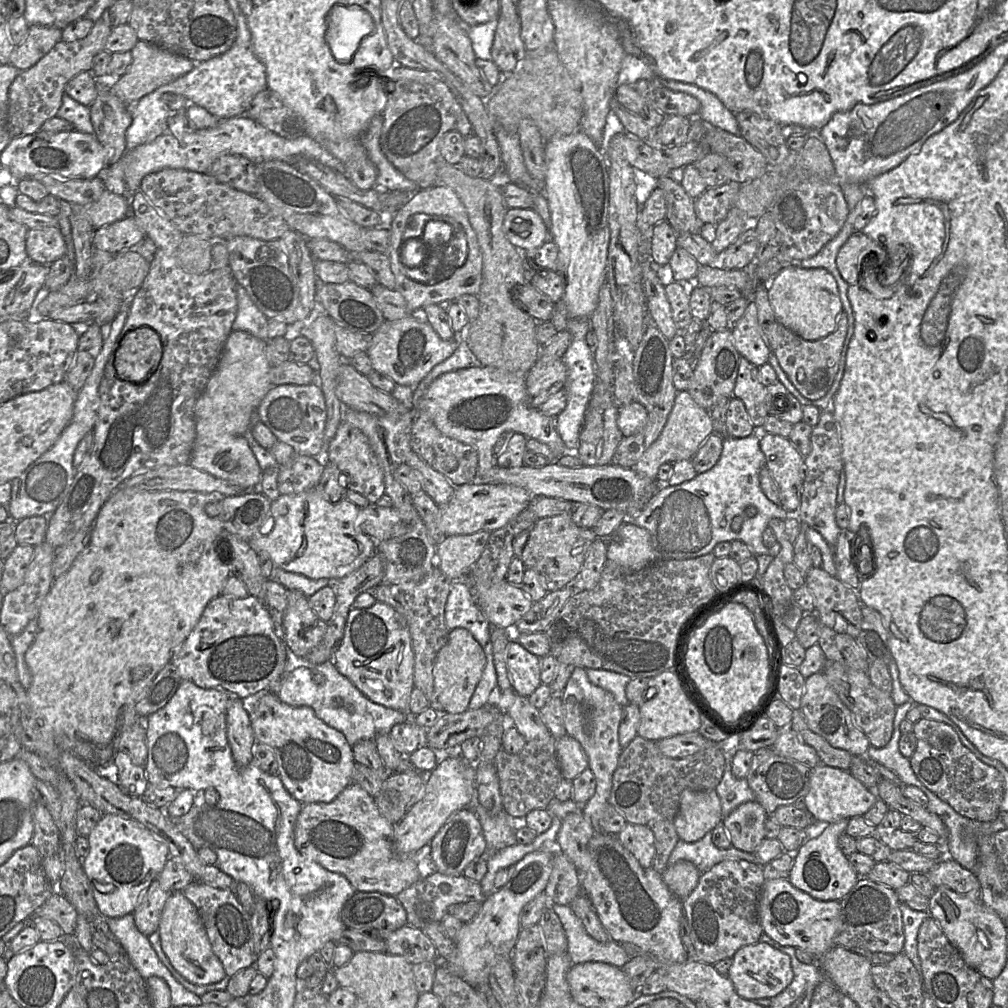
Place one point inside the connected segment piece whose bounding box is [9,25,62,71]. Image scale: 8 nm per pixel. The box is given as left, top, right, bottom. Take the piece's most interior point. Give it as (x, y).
(40, 39)

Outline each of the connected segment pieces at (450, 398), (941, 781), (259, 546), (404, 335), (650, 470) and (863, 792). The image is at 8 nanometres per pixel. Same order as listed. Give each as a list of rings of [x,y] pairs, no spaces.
[[[482,365],[446,372],[435,379],[423,393],[416,403],[416,413],[427,414],[437,429],[447,437],[475,448],[478,455],[477,480],[495,466],[493,446],[505,432],[518,432],[527,438],[538,440],[546,444],[558,458],[565,454],[566,446],[555,427],[555,417],[543,415],[537,407],[531,405],[525,376]]]
[[[921,718],[914,723],[913,733],[917,745],[909,760],[917,779],[966,818],[984,823],[998,819],[1004,795],[1001,773],[980,761],[943,722]]]
[[[315,487],[299,494],[279,495],[271,501],[272,530],[267,535],[257,531],[247,543],[287,572],[334,582],[361,567],[376,552],[376,542],[358,524],[358,512],[359,508],[345,497],[336,503],[326,501]]]
[[[413,315],[387,321],[373,333],[366,351],[373,370],[386,375],[396,385],[415,387],[437,364],[447,359],[456,348],[456,340],[445,341],[425,322]]]
[[[677,391],[673,408],[663,430],[633,469],[642,477],[656,481],[658,469],[662,464],[690,460],[713,432],[709,411],[699,406],[688,391]]]
[[[820,764],[811,769],[809,790],[804,803],[815,821],[831,824],[842,819],[863,816],[878,799],[880,798],[876,793],[867,789],[849,771]]]

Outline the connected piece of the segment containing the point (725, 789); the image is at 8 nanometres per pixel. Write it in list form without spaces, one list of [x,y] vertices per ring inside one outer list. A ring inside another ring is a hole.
[[[727,761],[720,783],[715,788],[721,802],[723,818],[727,817],[736,807],[756,801],[752,789],[745,778],[736,778],[731,771],[731,761]]]

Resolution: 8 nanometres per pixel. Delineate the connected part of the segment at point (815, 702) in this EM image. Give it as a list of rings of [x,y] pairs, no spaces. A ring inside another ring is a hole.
[[[822,672],[805,680],[800,710],[809,729],[823,737],[832,747],[848,751],[852,756],[866,757],[870,747],[869,739],[854,724],[851,711],[840,700]]]

